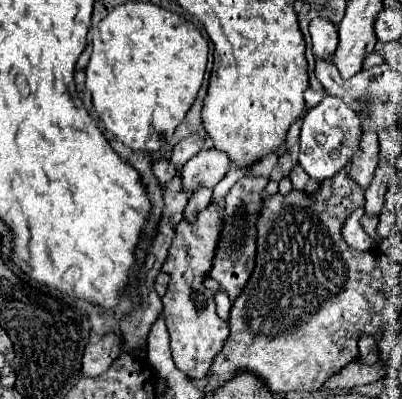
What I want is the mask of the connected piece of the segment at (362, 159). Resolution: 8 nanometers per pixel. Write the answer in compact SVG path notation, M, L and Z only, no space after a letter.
M365 130L361 140L361 154L355 156L349 166L351 178L361 188L367 188L371 184L371 178L375 176L375 166L379 166L379 140L375 132Z

